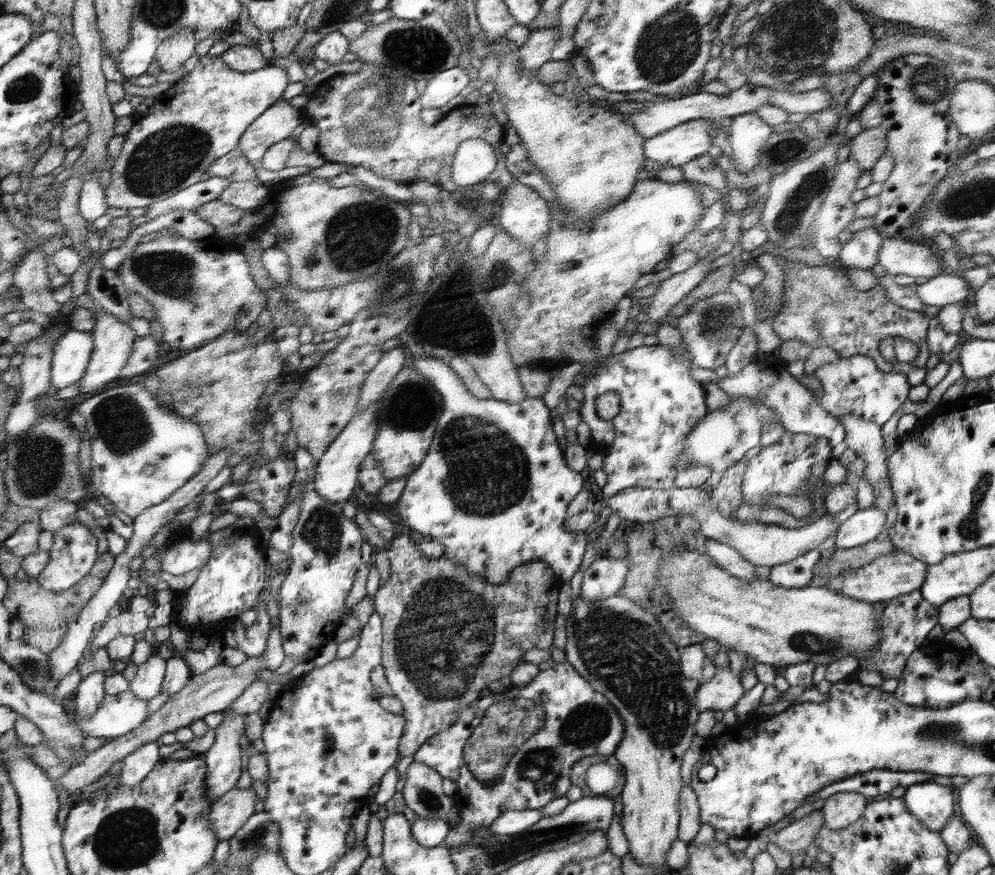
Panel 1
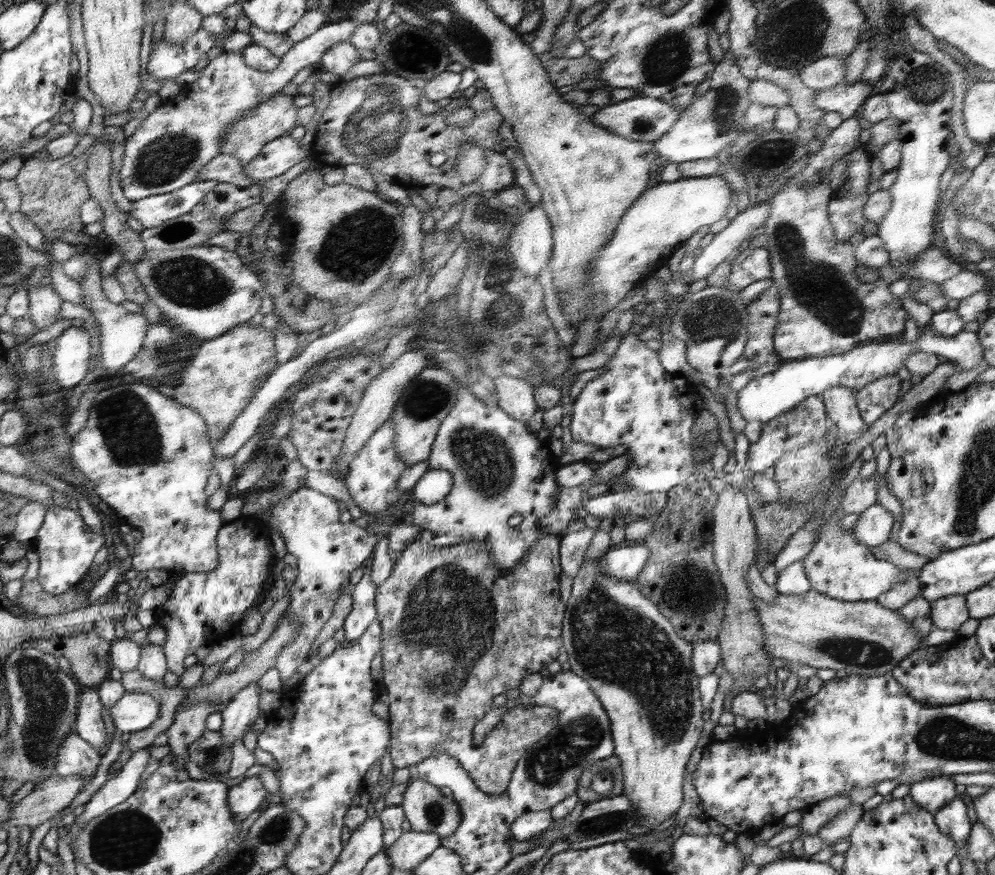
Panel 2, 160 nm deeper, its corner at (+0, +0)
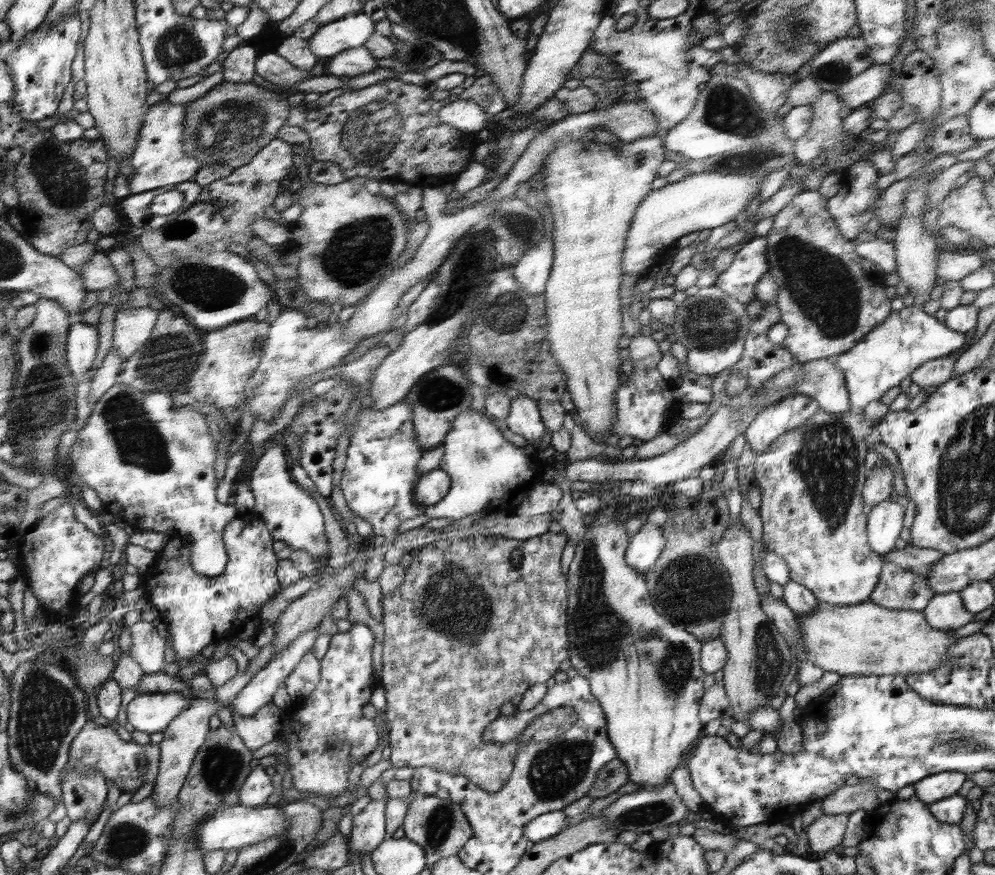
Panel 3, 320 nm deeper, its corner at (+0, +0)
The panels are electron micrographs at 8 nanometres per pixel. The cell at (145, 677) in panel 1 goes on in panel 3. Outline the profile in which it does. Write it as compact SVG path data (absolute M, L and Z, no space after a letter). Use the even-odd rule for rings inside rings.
M138 621L130 627L132 646L129 655L145 674L160 673L163 667L166 638L156 629L157 622Z

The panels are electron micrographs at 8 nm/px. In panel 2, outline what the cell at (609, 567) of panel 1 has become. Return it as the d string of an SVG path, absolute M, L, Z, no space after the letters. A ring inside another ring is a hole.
M626 539L613 545L598 562L605 575L634 583L650 559L651 551L644 542Z

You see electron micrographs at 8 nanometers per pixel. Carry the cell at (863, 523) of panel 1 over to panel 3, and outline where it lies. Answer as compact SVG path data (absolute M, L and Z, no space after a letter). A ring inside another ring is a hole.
M894 499L881 501L867 514L867 538L872 551L884 556L894 550L896 540L900 538L904 506Z

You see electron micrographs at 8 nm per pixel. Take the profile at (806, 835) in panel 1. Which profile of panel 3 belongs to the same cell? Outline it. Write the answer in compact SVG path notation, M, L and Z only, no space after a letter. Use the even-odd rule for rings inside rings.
M860 779L857 784L847 785L845 782L822 801L823 814L852 814L856 810L865 810L868 815L881 804L876 795L877 786L870 779Z

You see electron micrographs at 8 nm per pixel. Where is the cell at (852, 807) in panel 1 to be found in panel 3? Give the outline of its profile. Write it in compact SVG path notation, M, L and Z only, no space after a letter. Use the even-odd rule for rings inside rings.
M823 814L804 828L803 836L807 838L811 852L827 853L841 844L848 817L849 814Z

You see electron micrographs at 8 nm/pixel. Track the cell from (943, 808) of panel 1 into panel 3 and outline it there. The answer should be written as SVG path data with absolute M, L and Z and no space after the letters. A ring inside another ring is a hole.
M940 772L920 779L914 785L915 797L927 805L957 794L966 780L961 772Z

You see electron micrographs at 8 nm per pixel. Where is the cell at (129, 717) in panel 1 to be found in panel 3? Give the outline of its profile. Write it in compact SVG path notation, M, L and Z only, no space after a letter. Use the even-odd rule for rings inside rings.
M179 692L138 693L126 706L128 723L149 735L162 732L192 702L193 700L188 700L187 696Z

